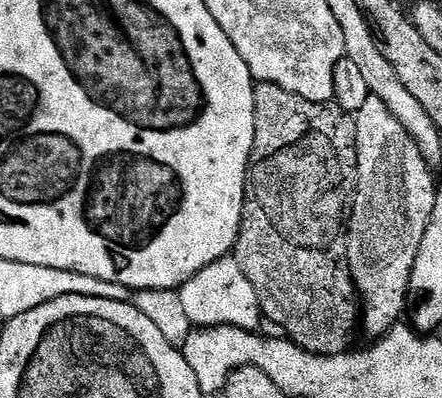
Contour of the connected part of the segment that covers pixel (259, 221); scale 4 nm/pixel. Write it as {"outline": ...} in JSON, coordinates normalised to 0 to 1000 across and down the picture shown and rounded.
{"outline":[[[579,206],[572,234],[572,274],[577,276],[577,342],[568,402],[559,417],[559,482],[550,497],[550,553],[541,568],[541,603],[532,611],[527,646],[545,666],[554,696],[572,706],[584,726],[597,784],[622,812],[643,822],[658,859],[710,892],[781,892],[796,879],[794,859],[803,852],[803,822],[817,812],[817,754],[812,729],[790,676],[790,626],[785,623],[785,563],[794,555],[794,520],[803,510],[803,457],[808,455],[808,334],[803,332],[803,291],[792,279],[776,279],[756,256],[710,259],[690,254],[690,244],[672,244],[672,234],[654,234],[636,224],[636,214]]]}

